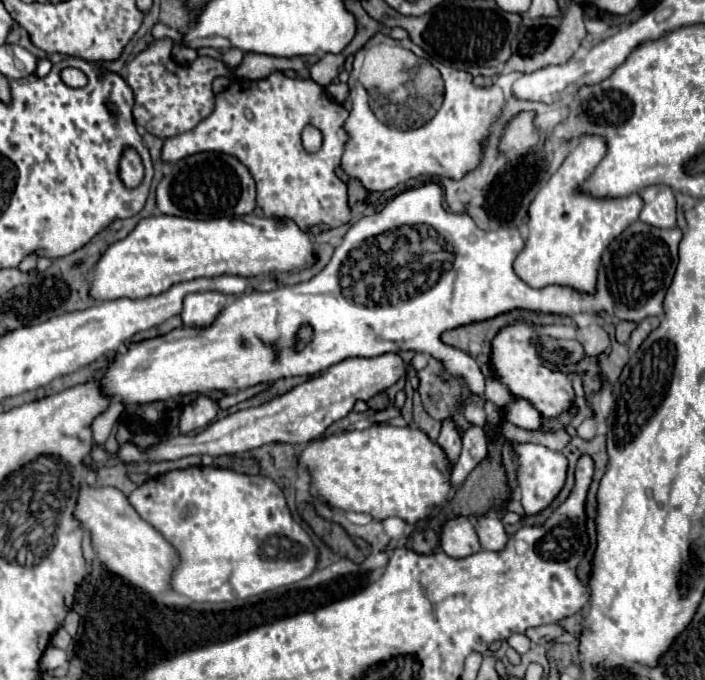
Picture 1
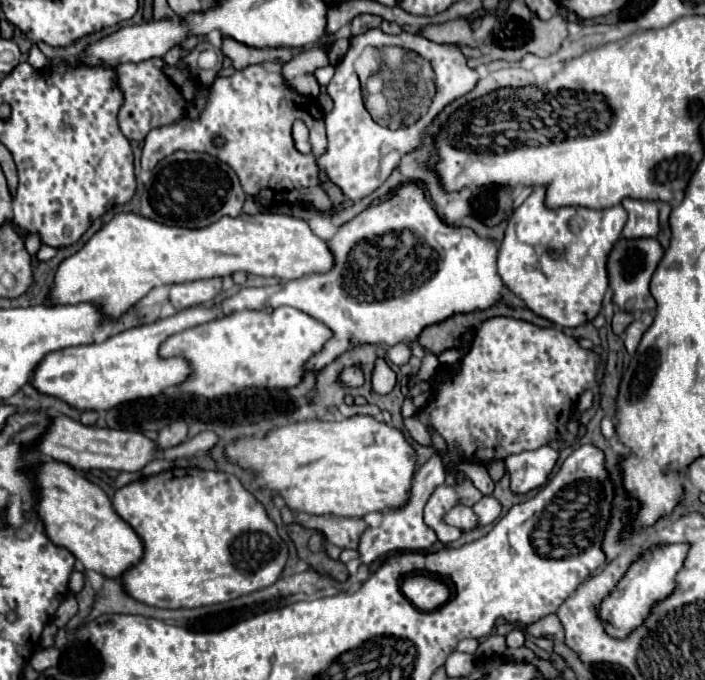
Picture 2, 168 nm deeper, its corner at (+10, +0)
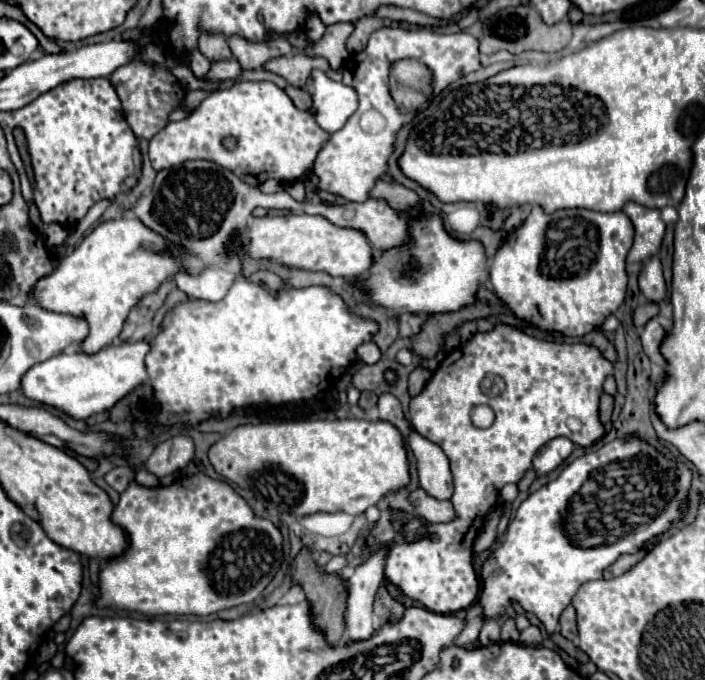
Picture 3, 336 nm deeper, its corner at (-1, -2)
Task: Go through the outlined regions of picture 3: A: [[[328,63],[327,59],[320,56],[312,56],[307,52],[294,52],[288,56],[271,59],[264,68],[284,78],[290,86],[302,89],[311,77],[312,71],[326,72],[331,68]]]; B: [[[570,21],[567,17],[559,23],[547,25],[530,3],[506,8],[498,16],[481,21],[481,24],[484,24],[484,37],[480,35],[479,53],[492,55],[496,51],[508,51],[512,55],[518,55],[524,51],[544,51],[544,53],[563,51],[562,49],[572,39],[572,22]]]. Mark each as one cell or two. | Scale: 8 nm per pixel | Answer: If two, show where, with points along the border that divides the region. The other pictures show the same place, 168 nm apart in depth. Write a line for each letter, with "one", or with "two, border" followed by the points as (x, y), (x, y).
A: one
B: one

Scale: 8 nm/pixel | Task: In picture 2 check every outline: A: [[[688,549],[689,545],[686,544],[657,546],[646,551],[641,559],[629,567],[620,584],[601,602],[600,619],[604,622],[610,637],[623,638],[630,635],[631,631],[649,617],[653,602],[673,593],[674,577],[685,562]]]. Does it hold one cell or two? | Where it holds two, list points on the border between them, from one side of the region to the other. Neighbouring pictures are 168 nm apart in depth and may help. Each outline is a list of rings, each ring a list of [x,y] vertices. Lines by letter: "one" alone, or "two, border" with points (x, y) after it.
A: one

